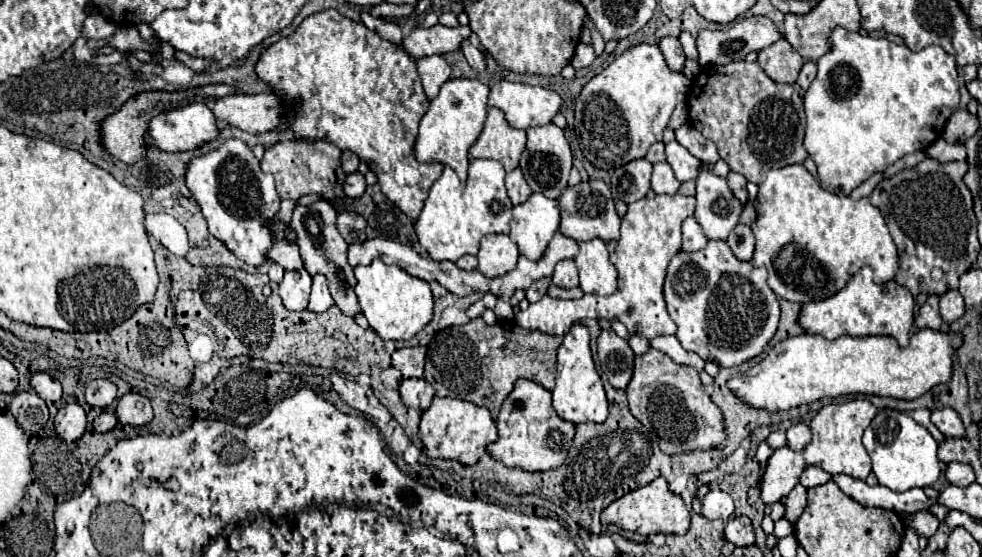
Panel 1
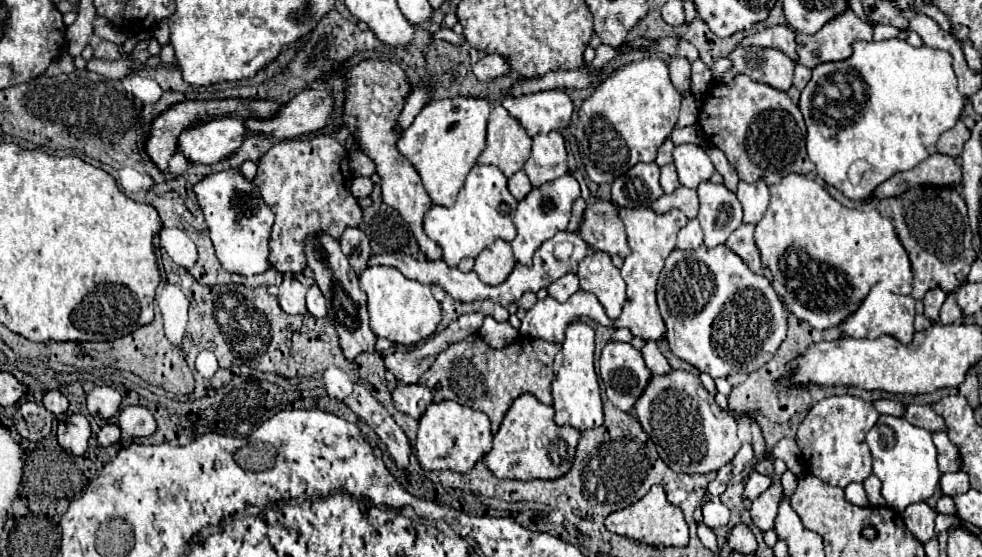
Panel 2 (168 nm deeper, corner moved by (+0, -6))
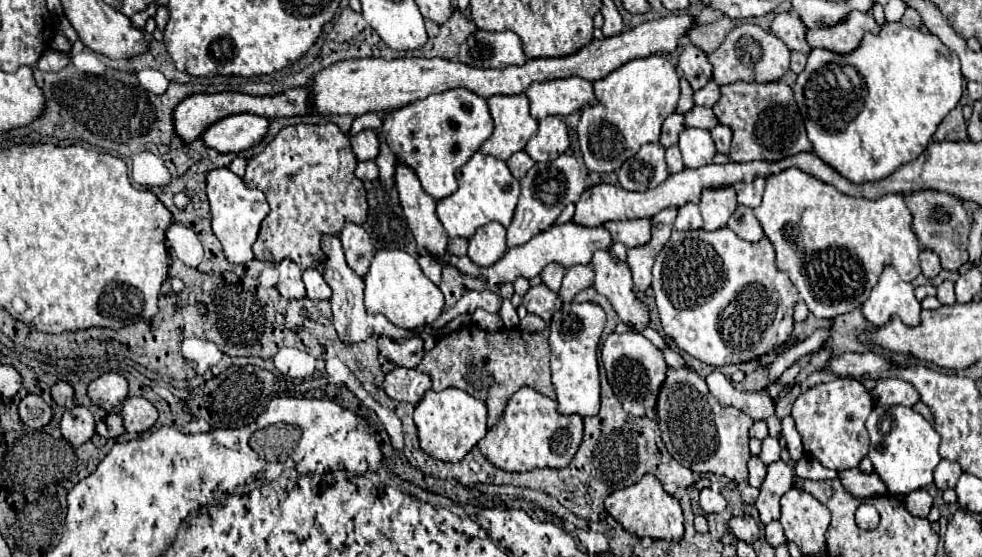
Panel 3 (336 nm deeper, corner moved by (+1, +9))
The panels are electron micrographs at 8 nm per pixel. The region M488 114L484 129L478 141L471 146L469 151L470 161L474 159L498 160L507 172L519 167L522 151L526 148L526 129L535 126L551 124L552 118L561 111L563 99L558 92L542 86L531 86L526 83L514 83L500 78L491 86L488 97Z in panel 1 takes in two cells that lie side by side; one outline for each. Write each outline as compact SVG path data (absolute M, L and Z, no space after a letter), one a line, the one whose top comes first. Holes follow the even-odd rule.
M503 78L491 86L487 103L488 107L500 108L512 128L524 131L551 124L563 107L563 99L555 90Z
M489 107L484 129L471 146L469 159L498 160L507 173L519 167L526 143L526 131L512 128L500 108Z

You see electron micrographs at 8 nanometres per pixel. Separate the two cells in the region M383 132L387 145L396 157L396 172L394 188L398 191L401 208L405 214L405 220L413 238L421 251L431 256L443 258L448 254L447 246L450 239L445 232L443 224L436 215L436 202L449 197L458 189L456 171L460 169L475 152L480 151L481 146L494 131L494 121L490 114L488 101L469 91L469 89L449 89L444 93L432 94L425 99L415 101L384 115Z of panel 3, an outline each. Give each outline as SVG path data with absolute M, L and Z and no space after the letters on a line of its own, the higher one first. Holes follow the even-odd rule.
M464 88L429 95L381 117L382 133L396 162L413 169L423 191L433 197L435 202L455 193L458 189L457 169L480 151L494 131L487 99Z
M396 162L394 188L398 191L398 198L405 214L405 220L409 230L413 233L413 238L415 238L419 250L427 252L431 256L443 258L448 254L447 246L450 237L447 236L443 224L436 215L435 199L423 191L421 182L419 182L419 178L415 175L413 169L399 162Z

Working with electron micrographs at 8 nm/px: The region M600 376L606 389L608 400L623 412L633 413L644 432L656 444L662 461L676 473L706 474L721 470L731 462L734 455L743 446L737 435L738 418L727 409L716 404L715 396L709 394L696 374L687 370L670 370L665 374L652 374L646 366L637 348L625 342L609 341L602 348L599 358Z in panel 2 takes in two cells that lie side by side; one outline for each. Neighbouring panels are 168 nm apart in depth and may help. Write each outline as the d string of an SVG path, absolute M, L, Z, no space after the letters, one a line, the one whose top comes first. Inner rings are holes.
M609 341L602 348L599 360L608 400L619 410L633 413L634 403L652 376L640 351L625 342Z
M687 370L652 374L634 403L633 414L656 444L662 461L676 473L706 474L721 470L743 446L737 435L738 418L720 408L698 376Z

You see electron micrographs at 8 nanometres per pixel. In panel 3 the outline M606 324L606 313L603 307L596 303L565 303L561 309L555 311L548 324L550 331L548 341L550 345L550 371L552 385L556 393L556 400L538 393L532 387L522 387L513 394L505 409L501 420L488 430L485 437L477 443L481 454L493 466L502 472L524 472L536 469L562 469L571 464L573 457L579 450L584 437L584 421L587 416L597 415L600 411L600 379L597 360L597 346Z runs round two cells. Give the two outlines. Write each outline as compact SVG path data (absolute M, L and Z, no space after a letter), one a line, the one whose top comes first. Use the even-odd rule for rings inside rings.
M565 303L555 311L548 324L550 331L550 371L552 385L561 415L579 415L581 418L597 415L600 411L600 379L597 346L606 324L606 313L596 303Z
M522 387L513 394L501 420L477 443L481 454L502 472L524 472L536 469L562 469L571 464L584 437L581 416L561 415L558 401L538 393L532 387Z

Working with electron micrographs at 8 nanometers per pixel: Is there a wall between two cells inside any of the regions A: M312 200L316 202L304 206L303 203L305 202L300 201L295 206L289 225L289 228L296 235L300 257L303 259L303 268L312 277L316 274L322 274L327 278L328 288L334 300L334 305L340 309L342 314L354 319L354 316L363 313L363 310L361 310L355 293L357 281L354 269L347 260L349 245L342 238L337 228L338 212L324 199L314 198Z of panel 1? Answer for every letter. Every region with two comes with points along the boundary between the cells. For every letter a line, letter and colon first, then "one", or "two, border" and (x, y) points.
A: one

